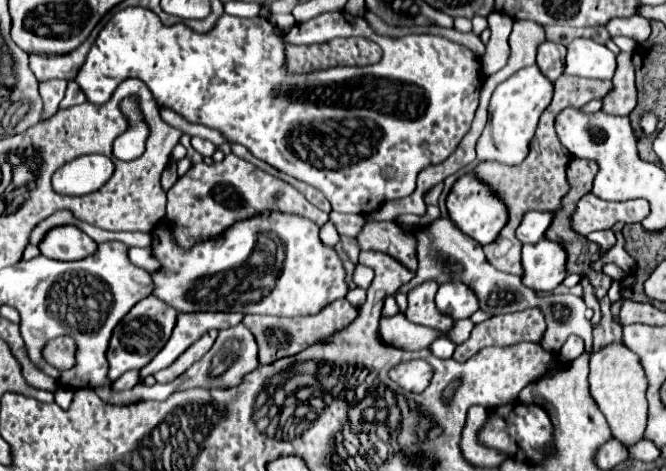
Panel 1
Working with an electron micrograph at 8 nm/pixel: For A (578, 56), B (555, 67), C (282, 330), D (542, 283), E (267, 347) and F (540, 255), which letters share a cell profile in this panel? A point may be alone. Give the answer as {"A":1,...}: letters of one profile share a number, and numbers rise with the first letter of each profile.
{"A":1,"B":2,"C":3,"D":4,"E":3,"F":4}

